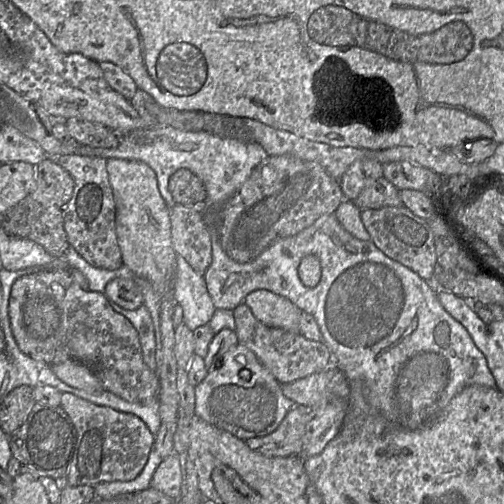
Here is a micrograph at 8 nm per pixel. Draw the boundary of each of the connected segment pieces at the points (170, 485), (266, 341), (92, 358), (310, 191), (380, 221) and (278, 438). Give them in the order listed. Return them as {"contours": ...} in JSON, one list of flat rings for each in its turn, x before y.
{"contours":[[[172,452,156,469,150,484,170,497,178,498,182,491,183,471,179,455]],[[244,303,238,305,232,312,239,343,254,352,279,383,293,382,320,372,333,364,332,354,323,341,310,340,297,332,267,326,259,321]],[[43,271,18,278,10,291,8,319,19,349,31,358,44,361,49,366,74,359,94,371,104,391,129,402,159,400,160,384,156,373,143,361,135,327,112,308,104,293,81,289,68,271]],[[291,155,268,156,228,200,221,204,206,205,203,217,209,229,215,228,219,233,220,244,225,253,238,263,248,263,275,241,294,236,320,217,334,213,343,200,344,194,339,181,331,177,318,163]],[[405,206,361,209,361,221,374,245,390,259,411,269,424,280,432,279,437,264,434,234,429,224]],[[294,405,272,433,245,442,250,449,267,457,299,455,311,412,310,407]]]}

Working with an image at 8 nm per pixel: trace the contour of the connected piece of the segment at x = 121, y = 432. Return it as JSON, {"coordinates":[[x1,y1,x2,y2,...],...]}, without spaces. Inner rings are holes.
{"coordinates":[[66,392,61,395,60,407,70,417,77,431,76,448,67,475,63,479,54,479,62,487,127,481,142,472,153,449,155,435,139,417]]}

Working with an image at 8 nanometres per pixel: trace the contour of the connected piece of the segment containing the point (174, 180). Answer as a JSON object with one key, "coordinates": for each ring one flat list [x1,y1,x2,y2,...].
{"coordinates":[[188,169,174,172,168,183,173,200,182,205,202,205,206,201,206,188,198,176]]}

